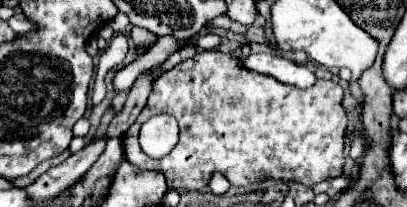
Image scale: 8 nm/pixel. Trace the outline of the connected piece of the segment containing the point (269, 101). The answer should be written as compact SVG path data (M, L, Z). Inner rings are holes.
M203 51L193 59L187 59L173 69L157 77L147 105L139 113L137 121L127 129L123 137L125 159L139 169L159 169L167 179L169 189L197 191L209 185L213 173L221 173L235 187L251 187L269 179L293 179L303 185L313 185L329 177L339 177L343 173L343 143L347 129L347 113L341 107L343 89L339 83L317 79L309 89L299 89L293 85L279 83L269 75L247 69L241 61L233 59L223 51ZM167 113L179 121L179 143L173 151L155 161L139 149L139 129L143 121L153 115Z

